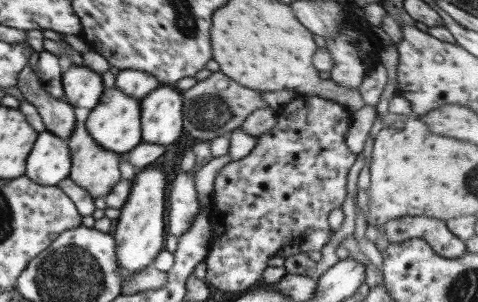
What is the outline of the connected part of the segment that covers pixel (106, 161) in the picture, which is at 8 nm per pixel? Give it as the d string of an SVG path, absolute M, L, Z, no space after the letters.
M74 108L74 128L71 130L66 142L71 156L68 178L75 185L85 189L92 198L96 198L107 195L113 185L120 180L119 170L117 170L119 154L103 149L90 138L85 129L85 120L89 112L90 110L85 108Z

